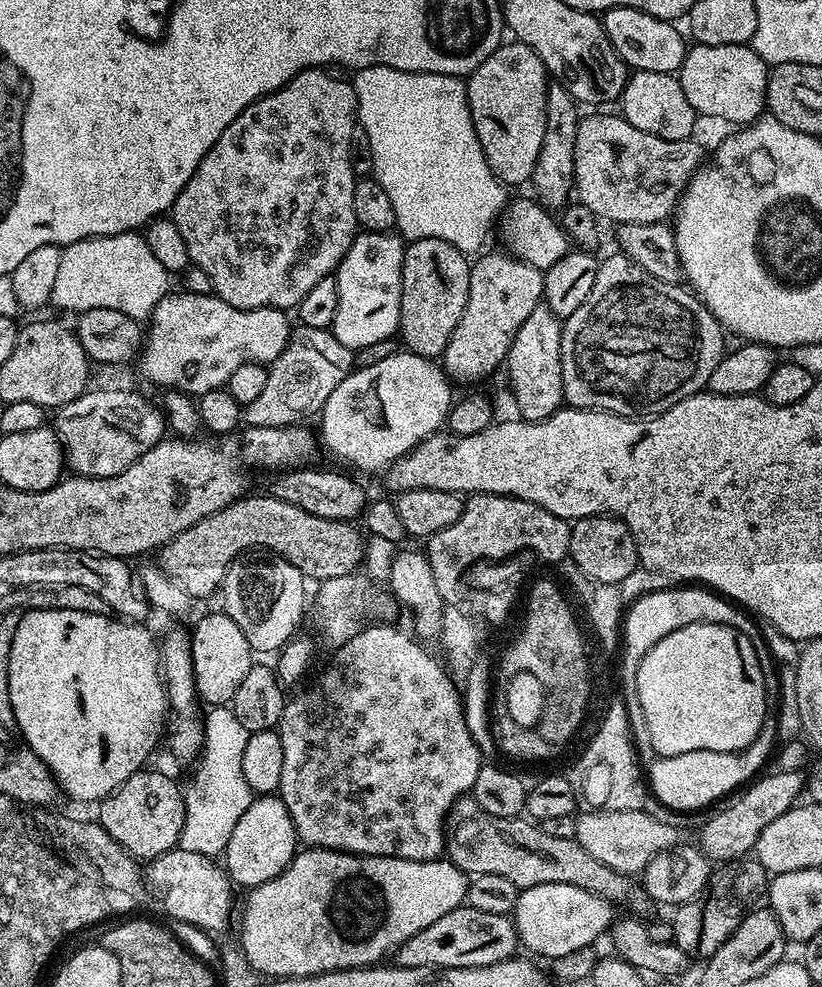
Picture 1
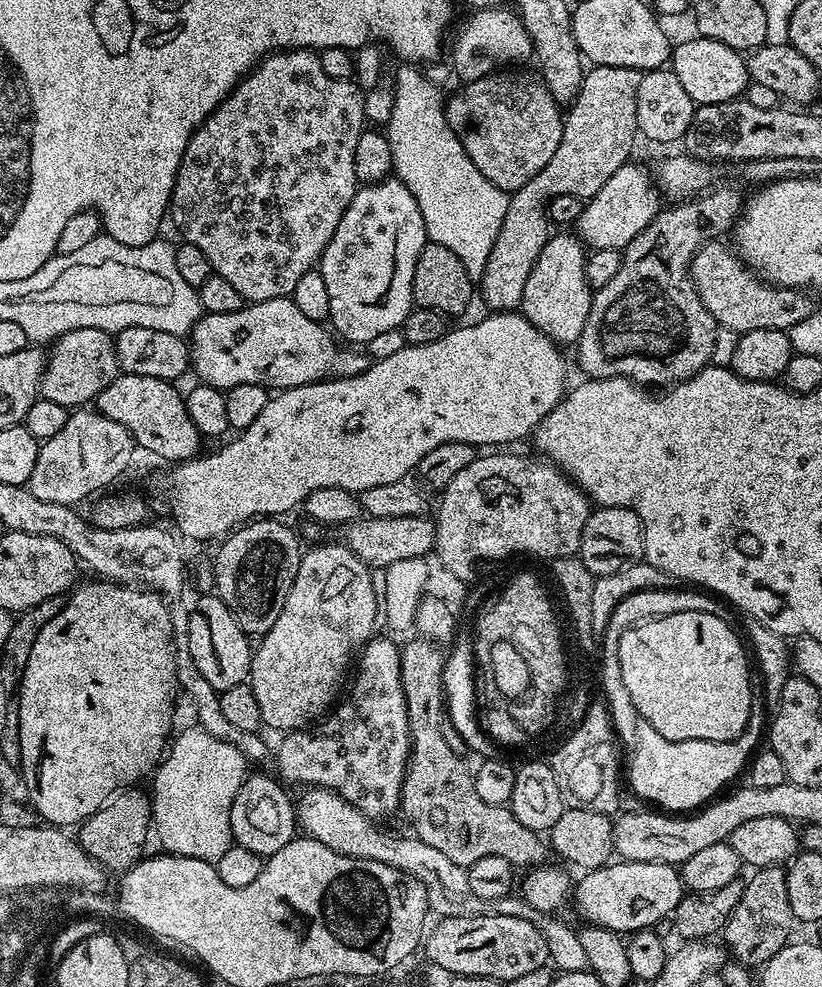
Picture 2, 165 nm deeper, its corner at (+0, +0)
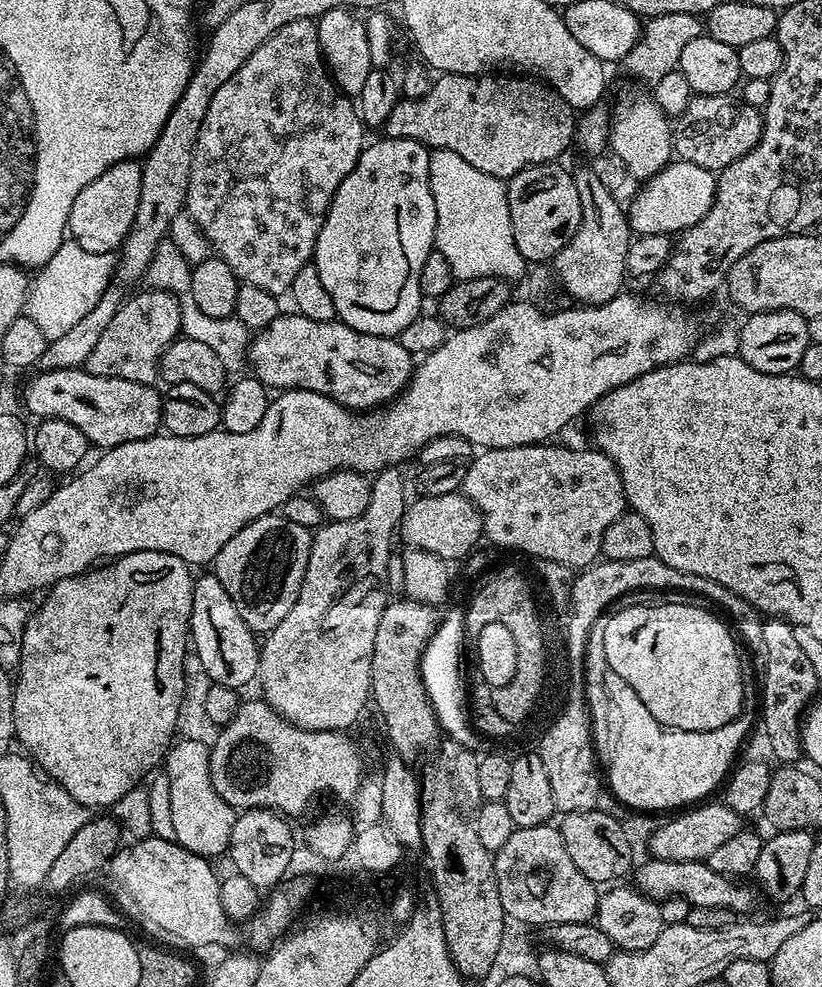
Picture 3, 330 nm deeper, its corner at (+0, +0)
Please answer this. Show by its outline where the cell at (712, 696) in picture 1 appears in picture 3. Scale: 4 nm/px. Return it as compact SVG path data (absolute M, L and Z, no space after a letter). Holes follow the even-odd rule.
M655 602L616 608L612 613L607 617L606 634L603 635L609 673L619 683L628 684L634 689L634 694L642 698L642 706L654 714L658 723L665 728L677 728L679 732L705 732L726 726L726 722L740 713L744 706L746 673L740 669L740 652L736 649L738 640L733 629L715 616L715 611L698 605Z

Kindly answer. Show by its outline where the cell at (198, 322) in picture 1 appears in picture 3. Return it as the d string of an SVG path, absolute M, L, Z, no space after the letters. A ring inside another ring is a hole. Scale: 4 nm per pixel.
M282 314L278 318L274 318L270 322L268 328L261 328L251 337L248 345L247 367L250 369L251 375L264 383L265 388L269 390L299 390L302 392L317 392L326 398L330 398L334 402L338 402L344 408L353 410L371 410L381 407L390 400L396 399L400 395L400 391L408 385L408 379L412 377L412 369L414 367L414 358L406 350L406 346L400 344L399 339L390 336L375 336L374 334L362 334L358 330L354 330L350 326L341 324L339 319L327 320L326 322L314 322L310 318L299 314Z

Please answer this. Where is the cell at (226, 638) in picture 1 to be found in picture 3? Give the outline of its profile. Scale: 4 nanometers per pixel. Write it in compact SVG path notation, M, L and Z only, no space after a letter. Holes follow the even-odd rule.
M215 574L208 576L197 575L192 582L192 623L190 625L190 644L202 658L202 664L206 668L206 674L213 684L230 686L231 688L243 689L243 684L248 684L257 679L260 670L260 648L258 647L257 633L242 622L242 614L238 614L238 606L226 594L226 586L218 582Z

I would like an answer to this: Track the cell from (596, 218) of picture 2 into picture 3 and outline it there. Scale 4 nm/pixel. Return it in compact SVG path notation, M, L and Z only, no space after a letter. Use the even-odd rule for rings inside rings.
M673 159L665 168L658 170L658 174L639 185L640 193L633 198L632 205L626 208L628 227L636 236L672 236L685 232L706 216L706 210L710 210L716 193L716 178L717 173L702 166L694 166L694 162Z

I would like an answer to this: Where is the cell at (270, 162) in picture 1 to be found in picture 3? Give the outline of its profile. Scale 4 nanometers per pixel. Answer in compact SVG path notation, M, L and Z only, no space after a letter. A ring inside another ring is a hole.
M308 19L282 26L250 54L246 62L242 63L241 68L230 78L230 82L218 86L214 98L210 98L206 118L202 118L202 130L198 130L198 142L194 142L194 158L190 162L190 186L186 190L186 202L184 203L187 216L195 222L198 230L202 230L202 234L208 240L209 249L219 256L222 262L226 262L230 270L234 270L237 280L241 284L270 290L270 294L277 297L291 289L298 270L302 270L302 266L306 266L313 259L318 230L322 226L324 215L328 212L332 196L336 193L342 178L346 178L346 174L354 170L360 153L366 147L366 139L364 140L366 125L360 118L357 105L336 87L332 77L328 74L324 55L320 53L316 25L315 19Z

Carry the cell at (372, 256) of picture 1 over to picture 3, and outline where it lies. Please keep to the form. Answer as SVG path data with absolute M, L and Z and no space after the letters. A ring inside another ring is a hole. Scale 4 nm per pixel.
M380 138L377 144L369 143L364 151L360 153L354 170L350 170L350 174L346 174L346 178L342 178L336 193L332 196L328 212L324 215L322 226L318 230L314 253L314 263L318 275L322 278L322 283L326 286L330 298L334 298L334 310L340 323L350 326L362 334L396 338L399 337L402 330L406 330L406 326L410 326L410 322L414 322L416 316L421 315L420 275L422 274L422 262L426 262L428 255L434 251L434 241L436 239L436 211L434 210L434 194L430 190L429 155L429 149L425 148L423 144L419 144L417 140L411 140L410 138L394 138L393 140Z

